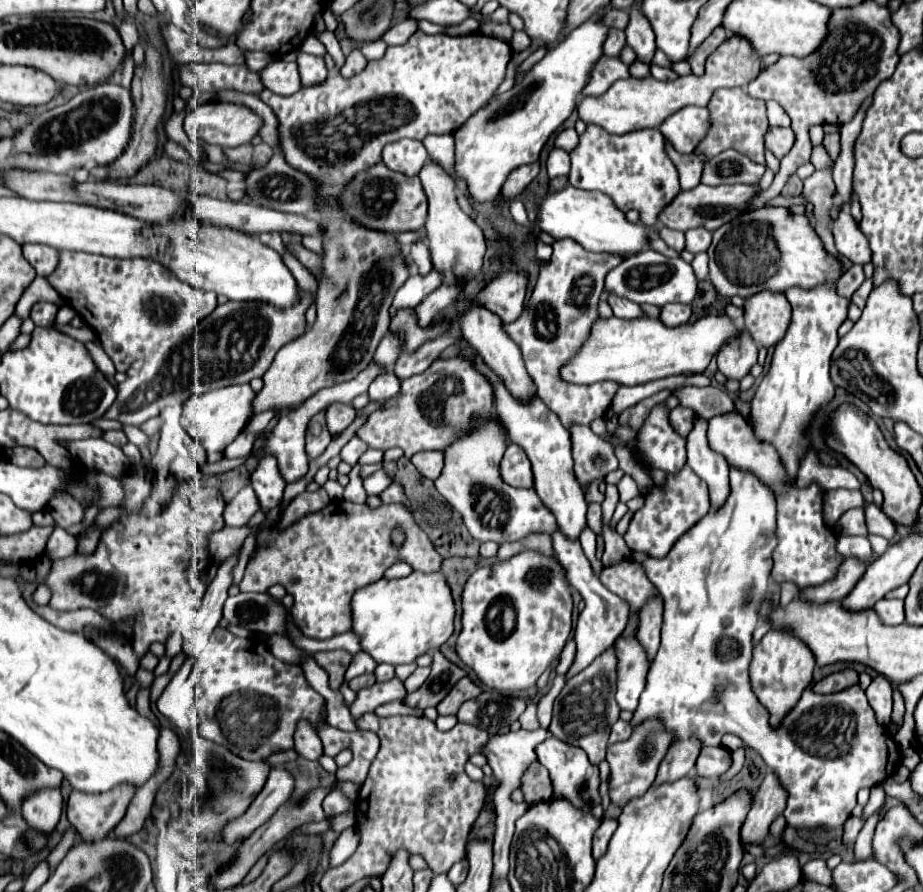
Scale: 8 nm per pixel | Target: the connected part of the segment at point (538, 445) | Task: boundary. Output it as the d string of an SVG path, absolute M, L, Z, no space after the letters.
M458 339L458 343L462 345L462 355L464 357L474 357L476 367L490 379L494 393L496 393L496 413L500 419L504 419L504 425L508 427L508 437L512 443L520 445L528 459L532 461L532 471L534 471L534 489L540 497L540 501L544 503L544 507L548 507L552 511L552 515L556 517L558 529L568 537L568 539L578 539L582 529L586 527L586 497L584 491L580 487L580 483L576 483L576 475L574 475L574 461L572 461L572 447L570 447L570 433L568 429L560 423L558 415L552 413L538 397L534 397L530 401L530 405L516 401L508 389L504 387L504 383L482 363L482 359L476 355L476 351L464 341Z

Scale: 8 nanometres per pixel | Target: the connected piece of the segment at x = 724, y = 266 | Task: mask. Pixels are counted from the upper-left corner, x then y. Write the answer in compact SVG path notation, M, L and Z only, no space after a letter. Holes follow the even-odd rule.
M762 207L740 215L732 223L722 225L714 233L708 249L710 281L724 297L750 297L760 291L786 291L788 287L812 289L826 281L838 281L842 265L824 251L816 231L810 227L806 215L790 213L786 207ZM746 219L760 219L748 221ZM772 227L772 237L770 229Z

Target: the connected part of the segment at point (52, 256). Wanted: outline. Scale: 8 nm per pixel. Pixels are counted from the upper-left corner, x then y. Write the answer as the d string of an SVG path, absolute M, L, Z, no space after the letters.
M22 245L22 255L42 277L50 275L58 265L58 251L46 245Z

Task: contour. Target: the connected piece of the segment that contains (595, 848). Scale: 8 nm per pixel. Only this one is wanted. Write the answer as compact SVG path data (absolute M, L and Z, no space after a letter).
M604 817L604 819L600 821L600 827L598 827L596 835L594 835L594 845L592 845L592 855L594 855L594 859L600 859L600 857L606 853L608 843L610 843L610 839L612 839L616 827L618 827L616 819L606 819L606 817Z

